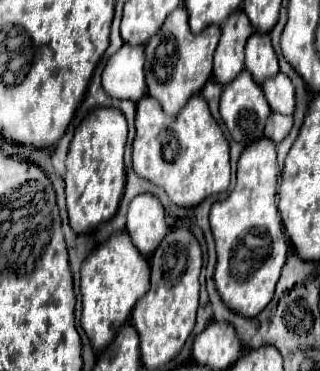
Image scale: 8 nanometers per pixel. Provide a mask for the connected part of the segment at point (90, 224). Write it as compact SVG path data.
M113 107L95 109L75 129L67 155L67 173L65 173L67 213L71 229L75 233L87 233L99 223L109 221L117 213L125 187L125 167L123 167L125 141L127 141L125 117L119 109Z

